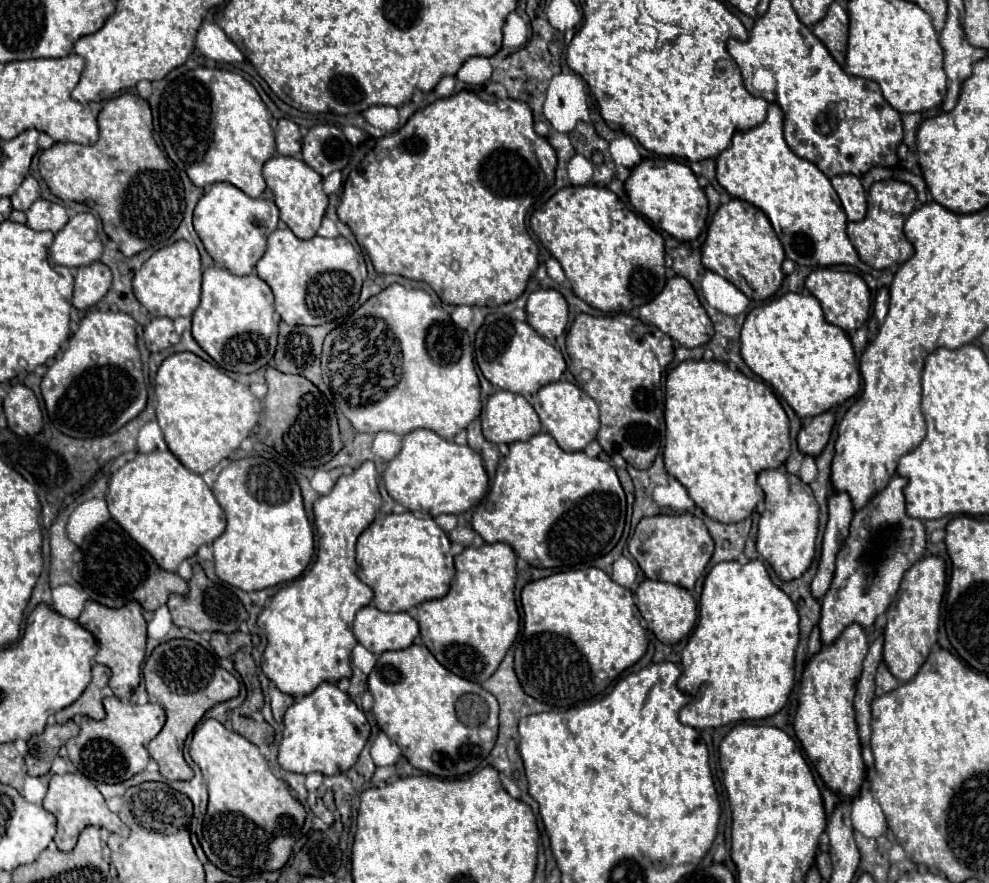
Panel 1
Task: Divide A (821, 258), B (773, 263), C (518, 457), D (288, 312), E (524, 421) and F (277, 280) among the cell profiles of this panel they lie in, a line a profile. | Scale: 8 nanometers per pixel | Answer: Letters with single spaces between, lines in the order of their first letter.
A
B
C
D F
E

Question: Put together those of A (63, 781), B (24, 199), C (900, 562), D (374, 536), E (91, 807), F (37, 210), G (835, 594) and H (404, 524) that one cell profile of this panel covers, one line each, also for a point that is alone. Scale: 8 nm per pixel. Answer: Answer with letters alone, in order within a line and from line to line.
A E
B
C G
D H
F

